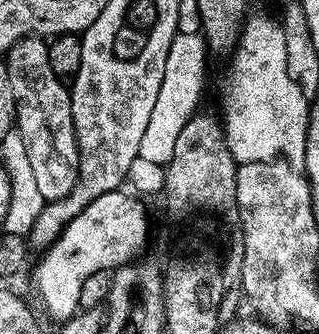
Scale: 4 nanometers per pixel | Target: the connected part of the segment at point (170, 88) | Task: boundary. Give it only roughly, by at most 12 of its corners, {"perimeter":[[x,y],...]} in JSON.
{"perimeter":[[176,34],[139,156],[167,165],[197,114],[210,52]]}

